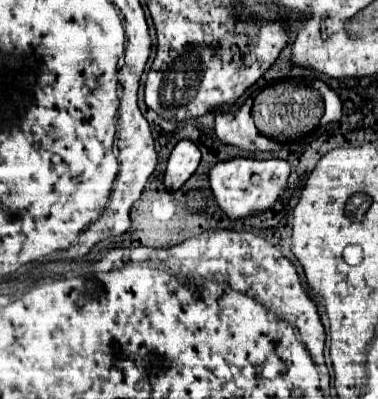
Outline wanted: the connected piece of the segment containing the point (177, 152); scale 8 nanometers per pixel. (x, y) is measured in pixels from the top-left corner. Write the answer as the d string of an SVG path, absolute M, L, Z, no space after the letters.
M181 140L169 156L167 170L165 170L165 176L163 176L165 188L171 190L171 192L179 190L193 176L199 162L201 162L199 148L191 140Z

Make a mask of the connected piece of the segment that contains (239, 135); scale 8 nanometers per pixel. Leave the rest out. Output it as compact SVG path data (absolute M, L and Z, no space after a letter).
M253 97L247 99L237 112L217 114L215 118L215 134L223 144L235 146L245 152L277 152L281 142L269 140L257 132L257 126L251 118Z

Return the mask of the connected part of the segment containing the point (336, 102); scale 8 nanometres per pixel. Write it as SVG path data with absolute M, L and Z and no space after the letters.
M321 82L321 92L319 92L321 100L323 100L323 116L329 120L327 122L335 122L341 118L341 100L337 98L335 92L331 92L323 82Z

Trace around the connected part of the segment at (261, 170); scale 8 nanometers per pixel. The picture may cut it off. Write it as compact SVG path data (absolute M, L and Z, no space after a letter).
M233 158L227 162L215 164L209 172L209 180L219 208L227 214L229 220L241 220L273 208L279 196L287 190L289 174L291 174L289 162L279 158L271 158L271 160Z

